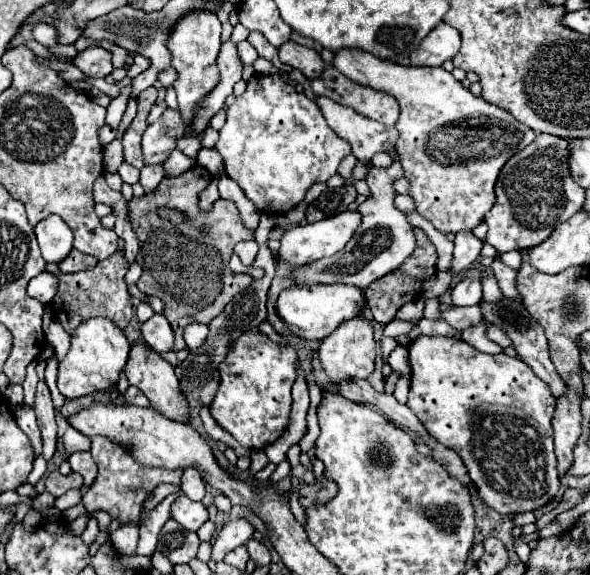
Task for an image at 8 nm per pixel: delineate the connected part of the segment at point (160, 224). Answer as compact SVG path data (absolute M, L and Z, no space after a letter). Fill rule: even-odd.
M195 165L191 167L189 171L177 175L177 177L165 177L155 191L151 193L145 193L141 197L133 197L129 201L129 217L131 217L131 223L133 223L133 229L141 241L141 249L137 253L137 263L143 267L143 275L137 283L139 291L145 293L145 295L155 295L159 297L163 303L165 303L165 317L169 319L169 323L173 325L173 331L175 331L175 351L181 351L187 348L187 343L183 339L183 331L189 323L209 323L213 321L217 315L223 313L225 305L241 291L241 289L247 289L249 283L253 281L251 275L247 273L233 273L231 267L229 267L229 257L233 253L233 247L243 241L243 239L253 239L255 231L249 231L245 225L243 225L243 219L239 215L239 209L235 203L231 201L215 201L211 211L203 213L199 209L199 195L207 189L211 181L211 173L207 169L203 169L201 165ZM159 205L167 205L167 207L175 207L179 211L183 211L187 217L189 217L189 223L187 225L171 225L167 221L163 221L159 215L157 215L157 207ZM201 225L209 225L211 231L207 237L203 237L199 233L199 227Z

